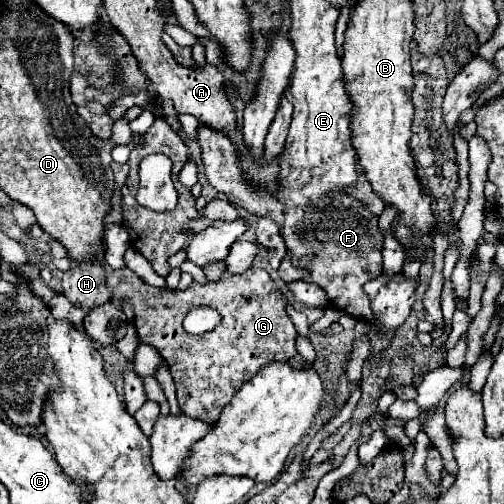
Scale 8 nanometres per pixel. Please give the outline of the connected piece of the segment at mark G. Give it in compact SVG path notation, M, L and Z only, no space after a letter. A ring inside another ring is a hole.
M251 267L249 271L245 271L245 275L229 275L227 271L223 273L223 279L219 283L205 283L199 285L193 281L193 285L187 291L179 291L179 289L157 289L151 287L147 283L143 283L131 269L117 269L109 273L109 289L113 291L113 303L121 305L121 297L127 297L133 303L133 323L137 329L137 337L141 343L153 345L161 357L165 359L167 369L173 375L175 387L177 387L177 399L179 405L183 409L183 413L191 419L199 419L205 423L215 423L223 411L223 407L229 403L229 399L237 393L237 389L253 379L257 375L257 371L273 361L283 361L289 363L293 369L301 369L303 367L303 357L297 353L295 349L295 337L297 331L293 327L293 321L289 319L285 305L287 305L287 297L281 293L281 289L275 285L275 281L269 277L267 271ZM191 307L213 307L219 311L221 315L221 323L203 335L191 335L183 329L183 319L187 315L187 311Z

